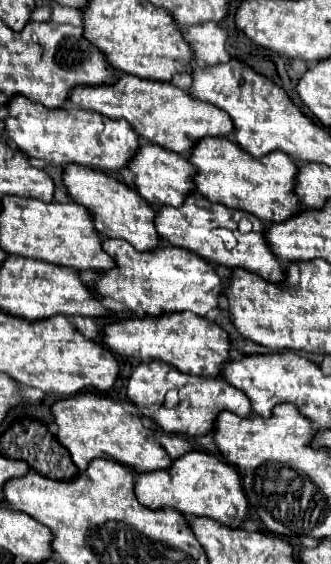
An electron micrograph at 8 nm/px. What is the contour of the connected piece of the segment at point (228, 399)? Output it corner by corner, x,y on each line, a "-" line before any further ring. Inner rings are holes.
160,360
142,362
134,368
128,380
128,398
136,404
140,414
152,418
164,432
186,436
202,436
210,432
216,414
222,410
230,410
238,416
252,414
246,396
238,388
226,384
222,378
184,374
178,368

